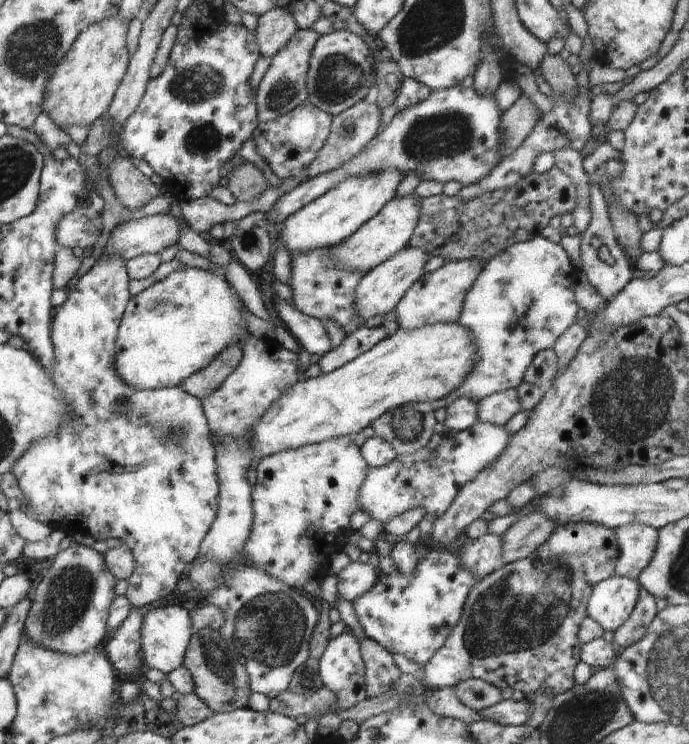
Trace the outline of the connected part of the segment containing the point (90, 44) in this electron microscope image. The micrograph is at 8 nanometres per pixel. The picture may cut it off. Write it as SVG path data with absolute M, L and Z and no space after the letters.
M112 16L112 18L104 18L100 22L93 23L76 38L64 59L56 64L56 70L52 72L48 80L48 92L44 94L44 112L60 129L68 128L68 126L88 128L92 122L107 114L116 90L126 74L131 57L126 47L126 34L128 34L130 22L132 20L122 20L118 16Z

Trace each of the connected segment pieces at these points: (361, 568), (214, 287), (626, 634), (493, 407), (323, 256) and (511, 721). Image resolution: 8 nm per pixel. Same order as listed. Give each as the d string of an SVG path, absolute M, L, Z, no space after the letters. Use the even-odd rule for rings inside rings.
M360 560L351 561L337 576L338 593L350 602L355 602L368 593L380 578L375 568L370 564L363 564Z
M181 265L168 278L155 282L131 298L121 319L116 338L114 370L126 386L134 390L179 386L188 376L208 366L224 348L245 345L249 332L244 324L242 302L222 274Z
M641 588L638 603L634 606L630 618L613 633L614 642L624 649L638 642L646 634L656 614L656 598Z
M516 388L494 393L482 398L478 404L478 422L505 426L521 409Z
M332 247L292 256L292 274L288 285L292 289L293 305L299 312L318 318L322 323L328 318L338 324L348 336L365 322L354 308L354 290L363 274L336 266L336 262L330 258L330 250Z
M509 699L488 706L478 714L485 721L498 722L504 726L522 726L528 721L528 714L532 714L532 706L526 699L520 701Z

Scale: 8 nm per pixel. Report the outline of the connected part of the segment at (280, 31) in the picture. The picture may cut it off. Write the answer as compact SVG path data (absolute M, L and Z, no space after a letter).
M286 9L268 10L258 18L255 40L261 56L274 58L296 34L298 26Z

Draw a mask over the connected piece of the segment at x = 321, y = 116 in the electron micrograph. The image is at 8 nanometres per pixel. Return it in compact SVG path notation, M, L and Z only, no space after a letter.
M302 102L284 116L259 124L252 137L256 152L280 180L302 178L305 181L304 170L314 162L314 158L326 145L331 130L331 118L324 110L319 110L310 102Z

